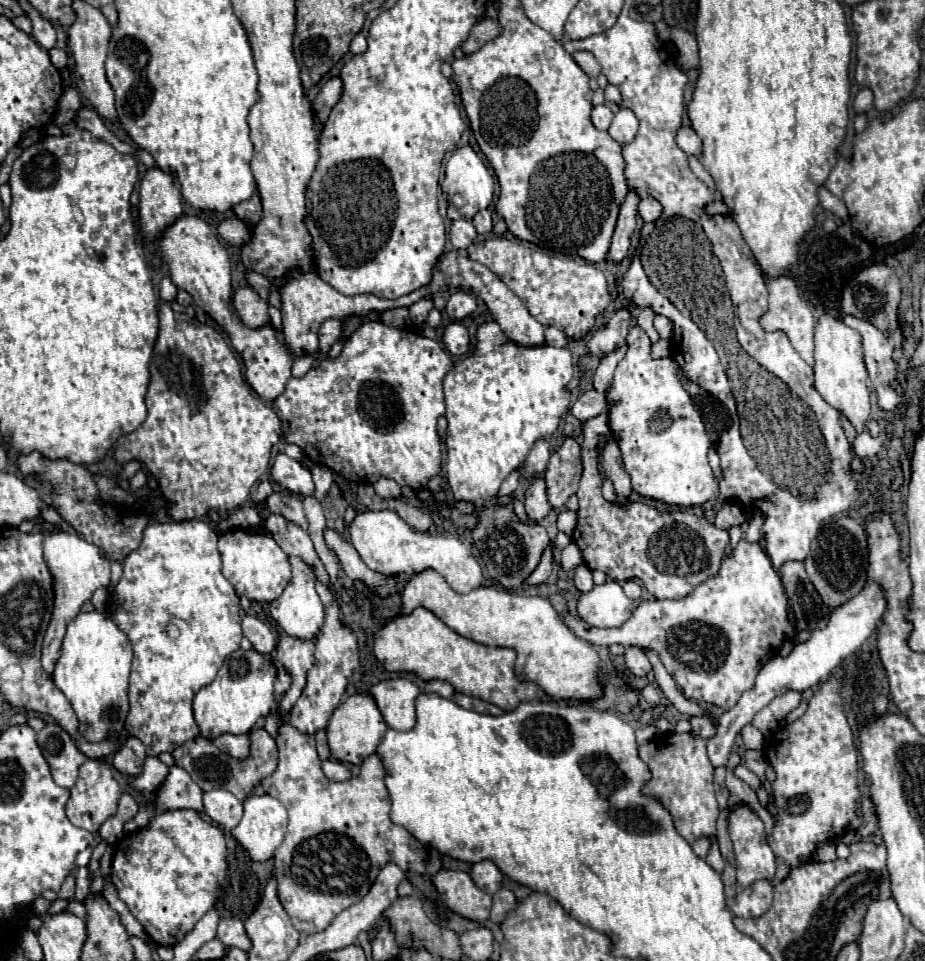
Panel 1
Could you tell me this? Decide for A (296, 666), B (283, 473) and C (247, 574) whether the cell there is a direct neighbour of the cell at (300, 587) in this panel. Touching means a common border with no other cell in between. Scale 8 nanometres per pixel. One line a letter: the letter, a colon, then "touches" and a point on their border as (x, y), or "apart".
A: touches (293, 636)
B: apart
C: touches (286, 584)

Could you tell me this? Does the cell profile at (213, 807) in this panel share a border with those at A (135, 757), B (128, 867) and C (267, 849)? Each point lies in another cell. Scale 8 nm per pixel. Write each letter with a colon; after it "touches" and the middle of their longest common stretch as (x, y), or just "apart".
A: apart
B: touches (215, 823)
C: touches (240, 820)

